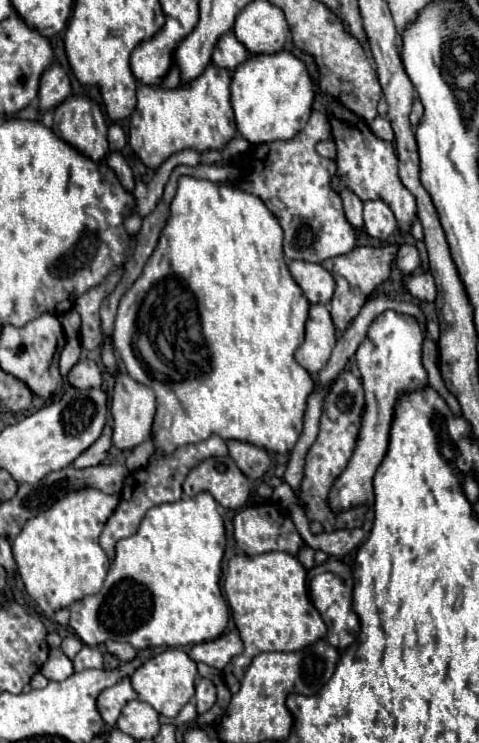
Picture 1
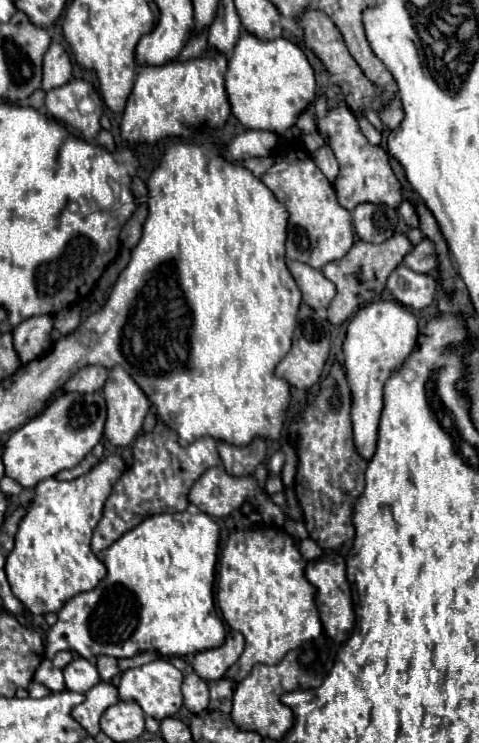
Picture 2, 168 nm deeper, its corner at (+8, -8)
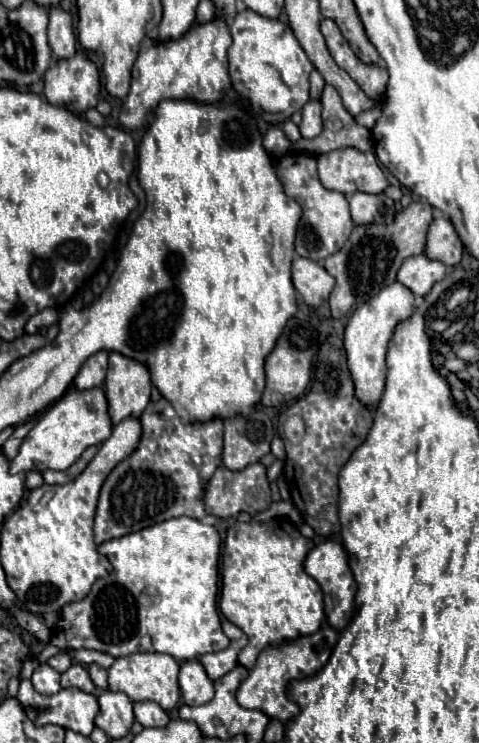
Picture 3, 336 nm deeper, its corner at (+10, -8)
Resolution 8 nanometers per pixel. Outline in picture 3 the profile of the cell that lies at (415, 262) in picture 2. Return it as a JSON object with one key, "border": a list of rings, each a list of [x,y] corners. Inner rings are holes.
{"border":[[[441,212],[433,216],[433,222],[427,230],[427,244],[425,244],[425,256],[431,260],[439,260],[445,266],[457,266],[463,256],[463,244],[451,228],[449,218],[445,218]]]}

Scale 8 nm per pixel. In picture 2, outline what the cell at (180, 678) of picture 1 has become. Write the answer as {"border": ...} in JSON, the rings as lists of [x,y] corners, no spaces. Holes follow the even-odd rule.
{"border":[[[161,658],[149,664],[125,670],[117,684],[117,692],[121,700],[135,700],[147,716],[153,716],[155,720],[163,720],[167,716],[175,716],[183,704],[181,682],[183,682],[183,672],[177,670],[169,660]]]}

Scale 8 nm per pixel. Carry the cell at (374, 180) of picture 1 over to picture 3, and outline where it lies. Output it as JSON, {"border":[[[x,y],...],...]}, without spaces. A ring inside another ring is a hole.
{"border":[[[351,146],[317,156],[317,168],[319,168],[321,184],[327,190],[335,190],[335,192],[341,192],[345,196],[351,196],[357,190],[367,192],[367,194],[383,194],[385,188],[389,186],[389,180],[377,162],[377,156],[373,152],[361,152],[361,150],[351,148]]]}

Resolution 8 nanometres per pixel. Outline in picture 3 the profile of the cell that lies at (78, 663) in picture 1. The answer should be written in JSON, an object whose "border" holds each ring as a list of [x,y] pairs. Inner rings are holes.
{"border":[[[73,662],[71,668],[61,674],[61,688],[81,688],[83,692],[93,692],[95,684],[83,666],[79,662]]]}

